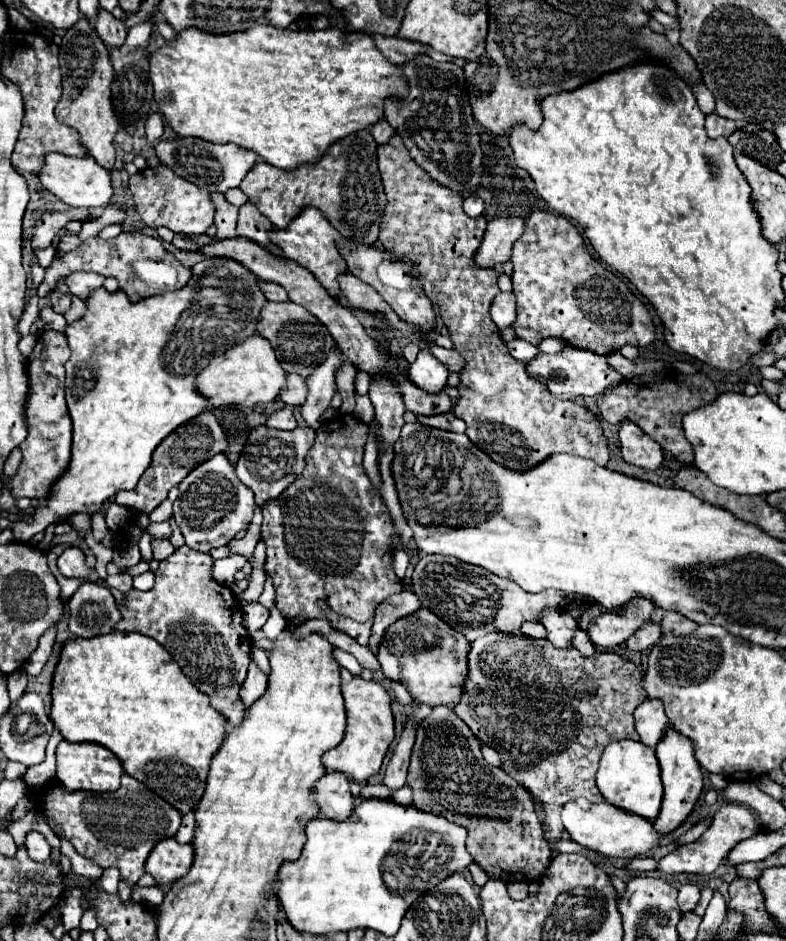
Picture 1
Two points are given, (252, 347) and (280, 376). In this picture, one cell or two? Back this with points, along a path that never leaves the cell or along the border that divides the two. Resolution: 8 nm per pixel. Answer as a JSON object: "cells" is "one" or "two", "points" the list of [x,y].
{"cells":"one","points":[[267,362]]}

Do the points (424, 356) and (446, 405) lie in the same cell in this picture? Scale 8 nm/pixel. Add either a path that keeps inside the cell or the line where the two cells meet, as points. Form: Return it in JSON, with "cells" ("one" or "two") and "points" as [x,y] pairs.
{"cells":"two","points":[[405,374],[416,387],[419,387],[420,389],[422,389],[422,391],[426,391],[426,393],[436,394],[444,391]]}

